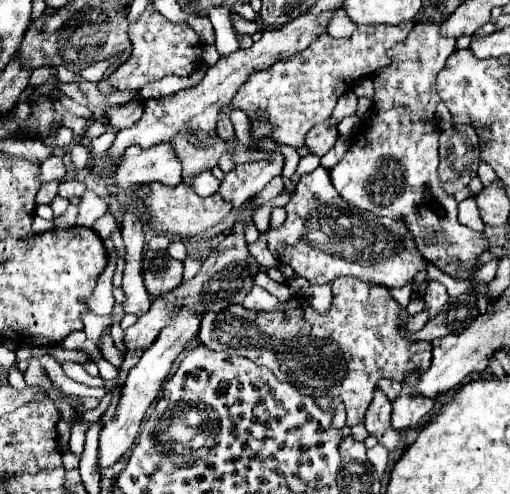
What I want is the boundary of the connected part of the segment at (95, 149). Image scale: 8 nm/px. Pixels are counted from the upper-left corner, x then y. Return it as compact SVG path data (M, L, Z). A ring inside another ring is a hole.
M106 126L106 132L100 138L92 140L92 144L90 144L90 156L100 156L102 152L106 152L112 146L114 136L116 136L116 128Z

